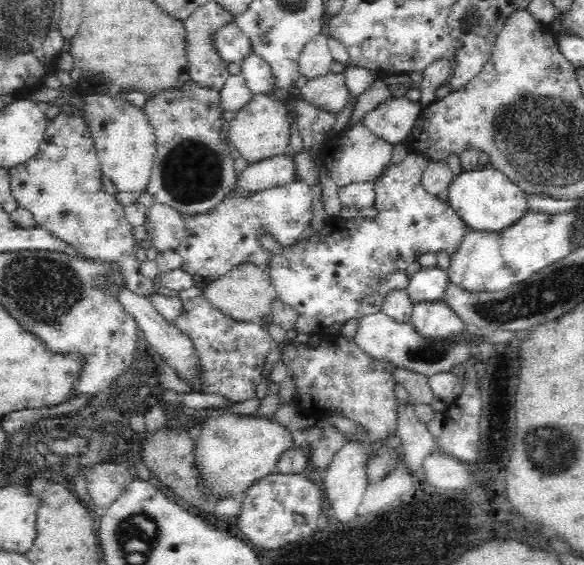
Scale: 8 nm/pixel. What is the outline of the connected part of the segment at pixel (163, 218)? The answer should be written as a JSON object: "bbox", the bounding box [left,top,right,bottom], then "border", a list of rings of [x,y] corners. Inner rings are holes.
{"bbox":[147,202,185,251],"border":[[[158,202],[147,208],[147,217],[152,223],[152,245],[156,251],[177,249],[185,236],[184,216],[169,205]]]}

